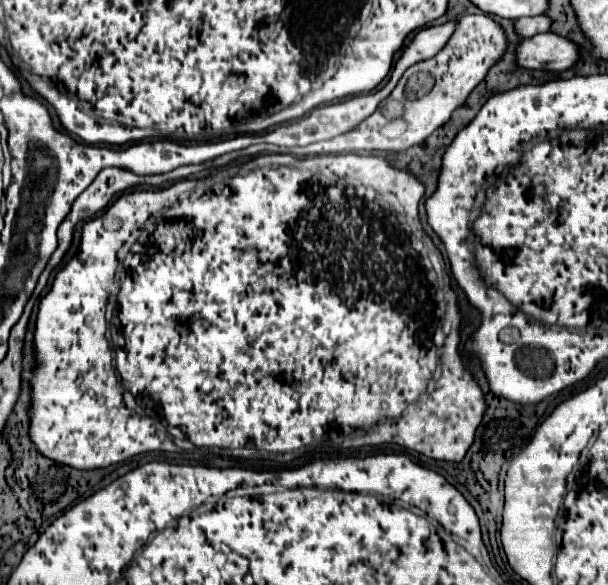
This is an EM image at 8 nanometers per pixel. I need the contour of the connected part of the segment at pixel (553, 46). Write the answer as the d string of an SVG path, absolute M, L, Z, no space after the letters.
M555 32L525 38L517 48L517 64L533 70L563 72L579 62L581 46Z

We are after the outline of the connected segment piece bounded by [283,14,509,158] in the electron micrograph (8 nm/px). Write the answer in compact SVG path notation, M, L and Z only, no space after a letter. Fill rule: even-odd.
M467 14L467 16L459 18L457 30L451 36L451 40L447 42L447 46L431 60L411 66L399 80L397 88L391 92L389 98L399 100L405 106L403 120L407 122L407 130L401 136L389 140L387 136L383 136L379 132L387 124L387 118L381 114L381 110L377 110L373 116L369 116L365 120L365 124L359 124L359 128L355 128L343 136L331 138L325 142L315 142L305 148L287 148L283 152L303 158L309 154L317 156L317 154L347 154L347 152L403 152L411 146L417 146L417 144L425 142L439 126L443 126L449 120L449 116L453 114L453 110L457 110L459 106L463 106L467 102L473 88L479 82L483 82L483 78L491 70L491 66L495 66L497 60L501 60L501 56L507 50L507 44L509 42L507 42L507 34L505 34L503 26L497 24L491 16ZM429 78L433 80L431 86L427 84Z

